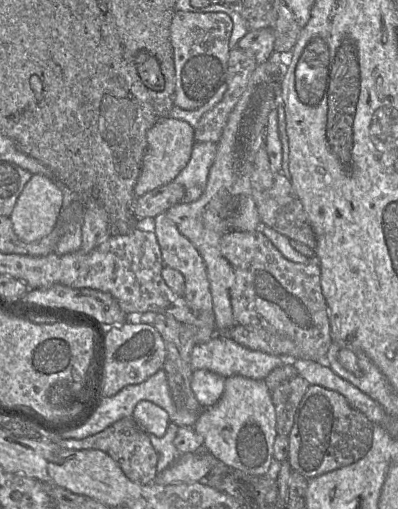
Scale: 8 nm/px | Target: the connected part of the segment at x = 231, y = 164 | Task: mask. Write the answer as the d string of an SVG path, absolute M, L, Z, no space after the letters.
M291 51L287 53L273 52L267 61L257 64L249 78L244 93L231 111L222 136L217 143L216 155L210 168L203 194L194 202L180 202L165 212L166 216L175 223L180 233L194 245L205 263L212 296L216 332L220 335L226 335L237 324L233 316L230 299L230 290L234 283L234 270L220 251L220 239L223 235L232 231L251 232L258 230L262 226L252 196L251 175L256 153L261 147L266 146L268 115L273 108L276 108L282 102L282 80L291 59Z

